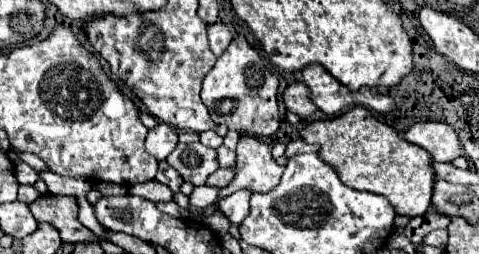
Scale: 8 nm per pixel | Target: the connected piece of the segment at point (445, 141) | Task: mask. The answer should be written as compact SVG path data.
M414 123L406 133L406 141L420 145L432 155L432 161L454 161L462 155L462 147L454 129L446 123Z

